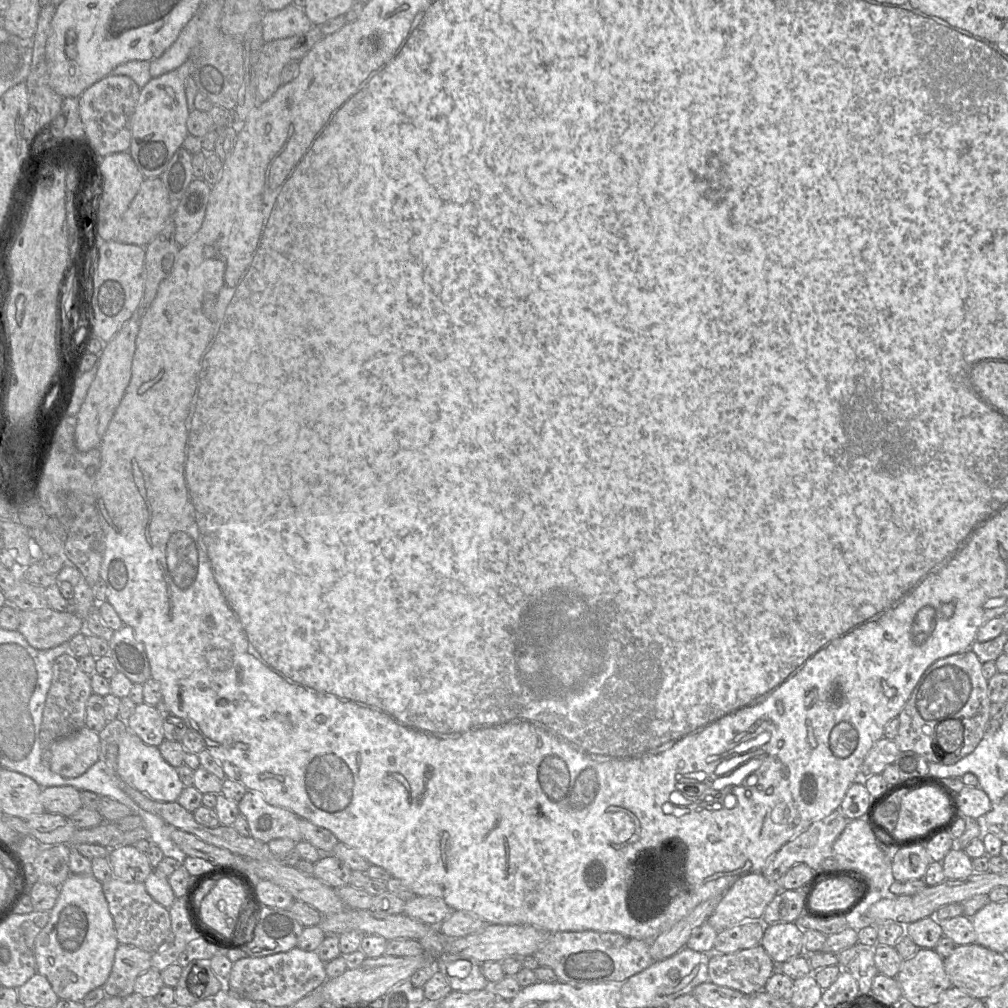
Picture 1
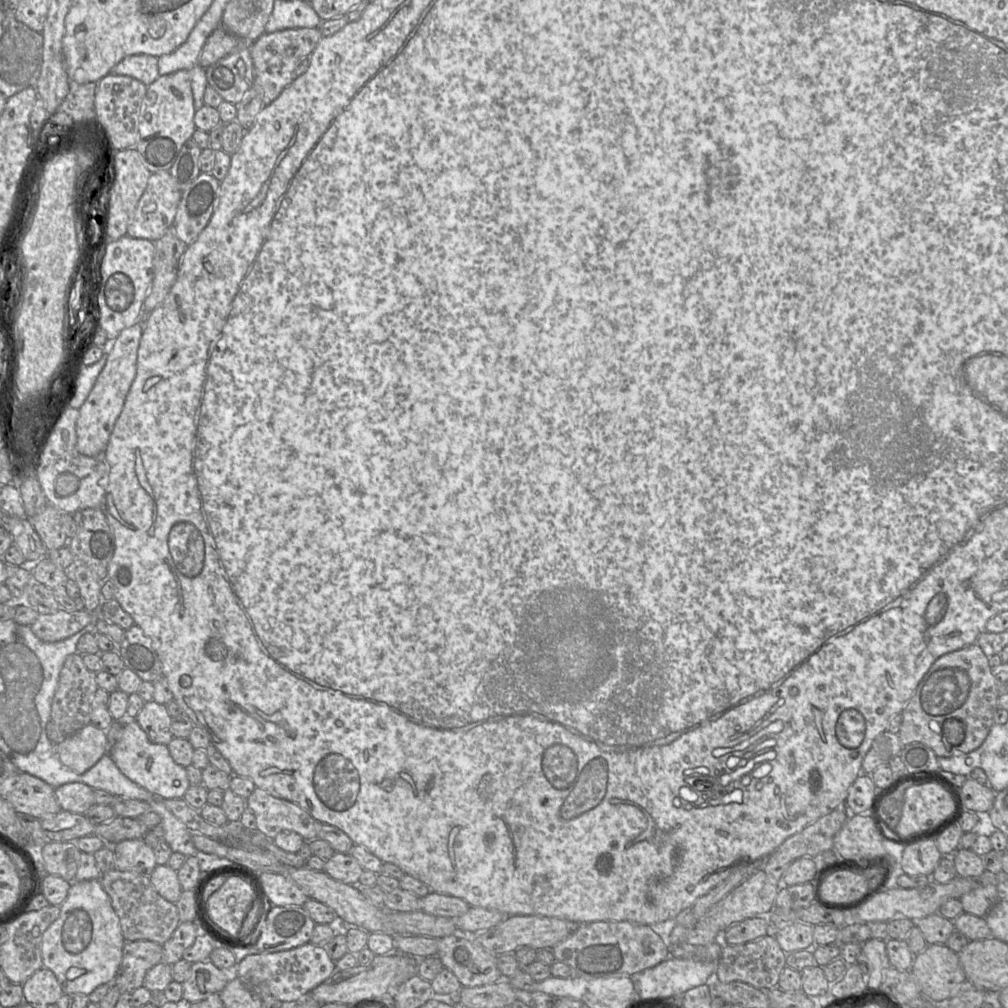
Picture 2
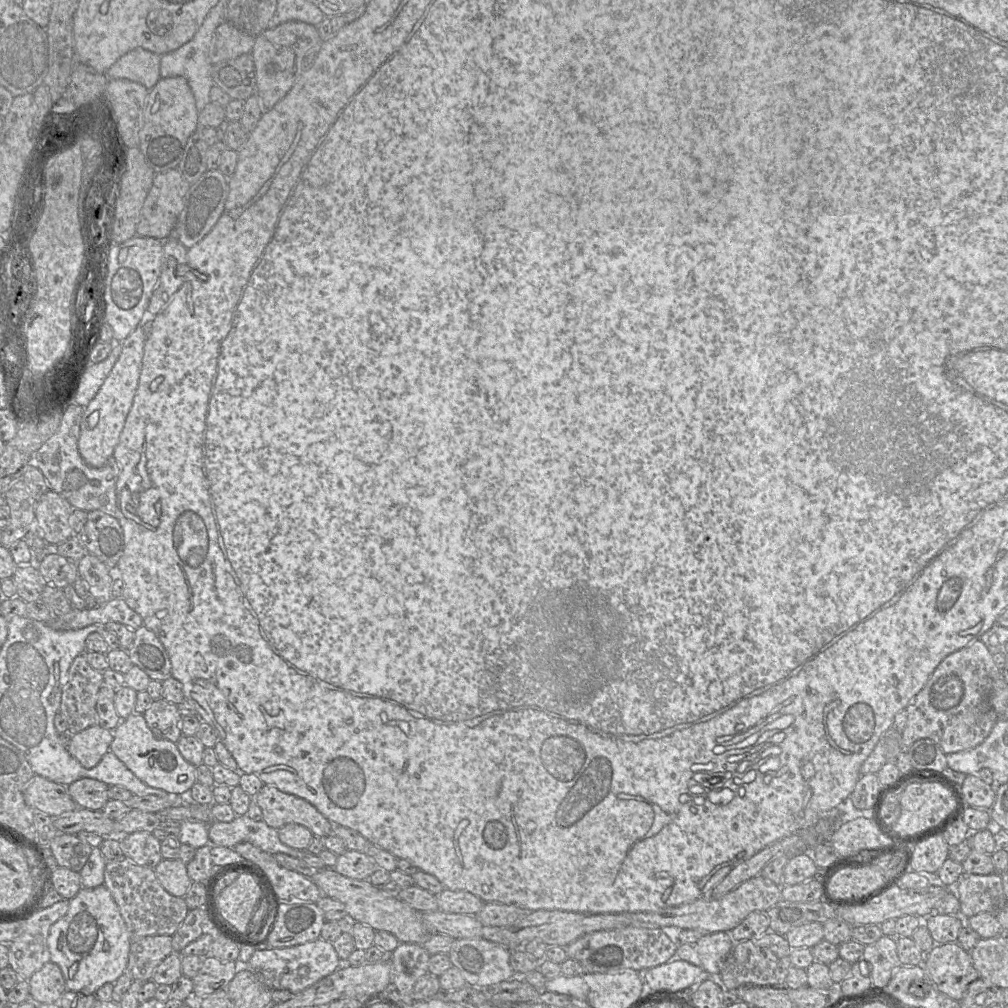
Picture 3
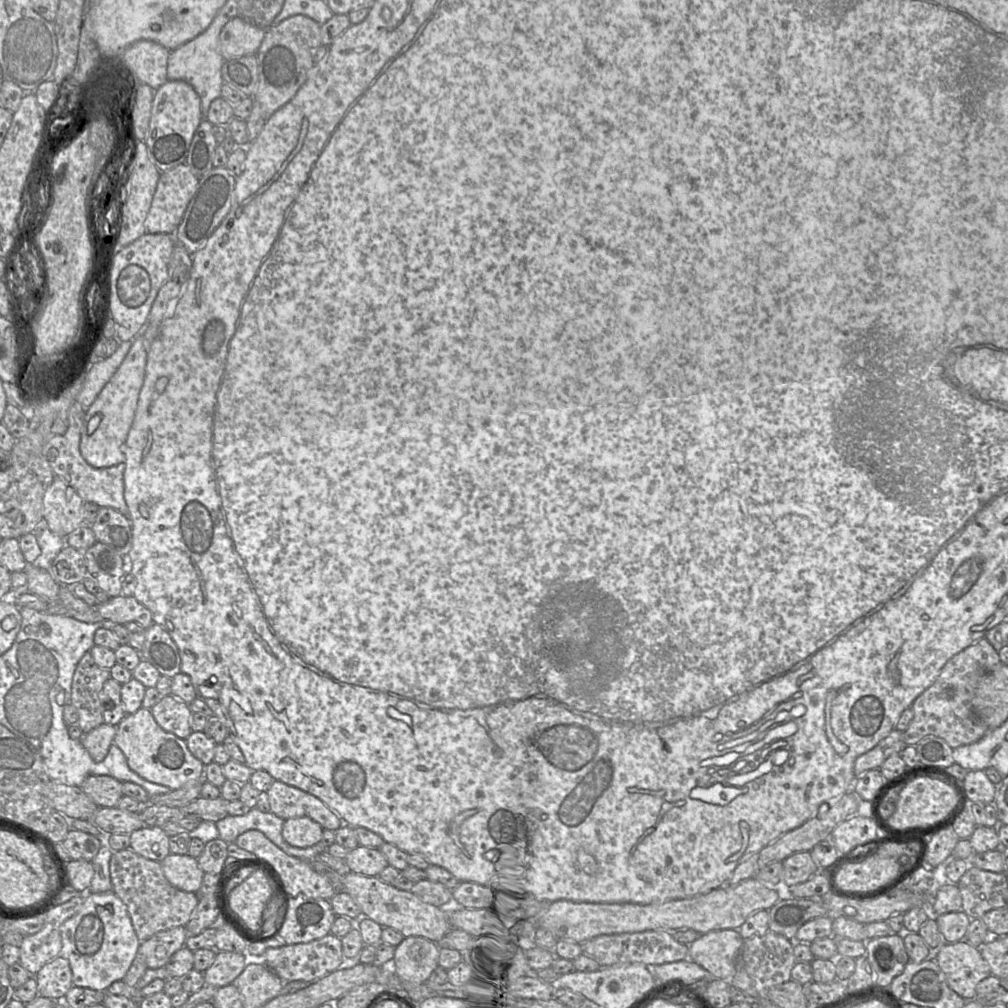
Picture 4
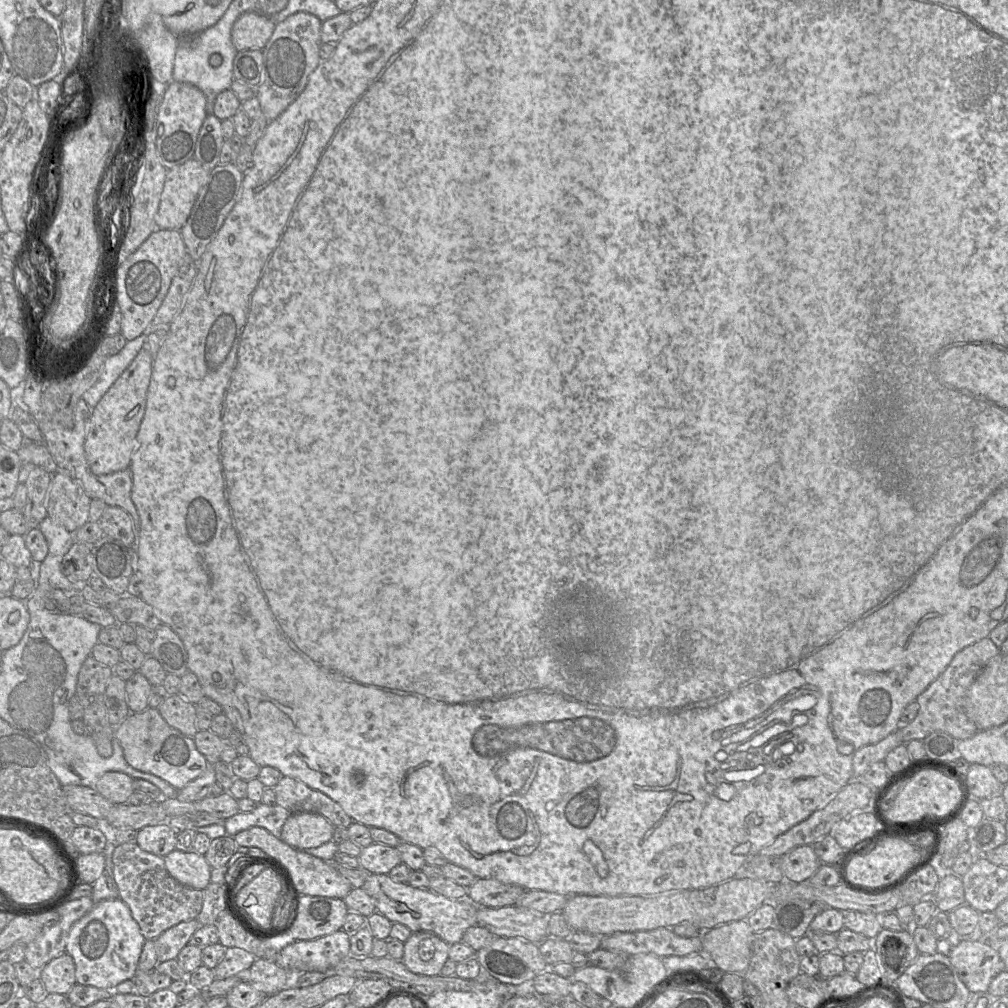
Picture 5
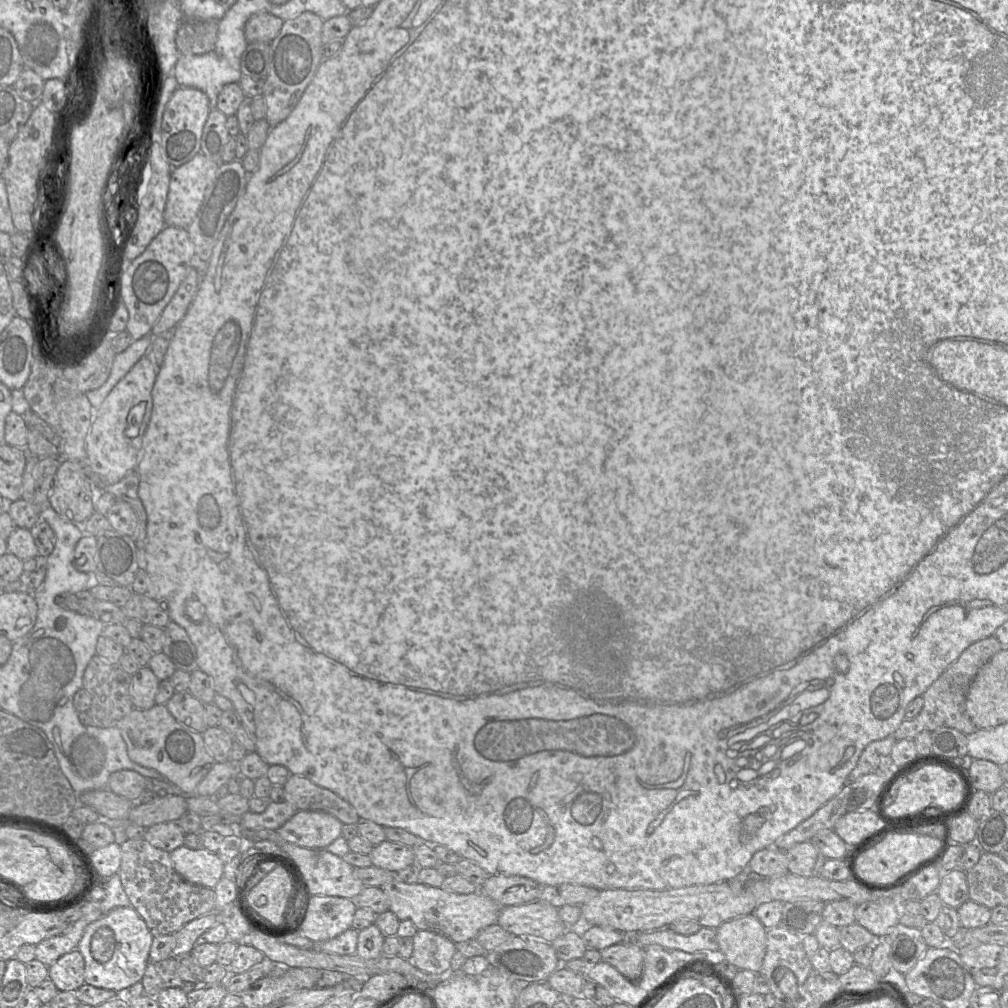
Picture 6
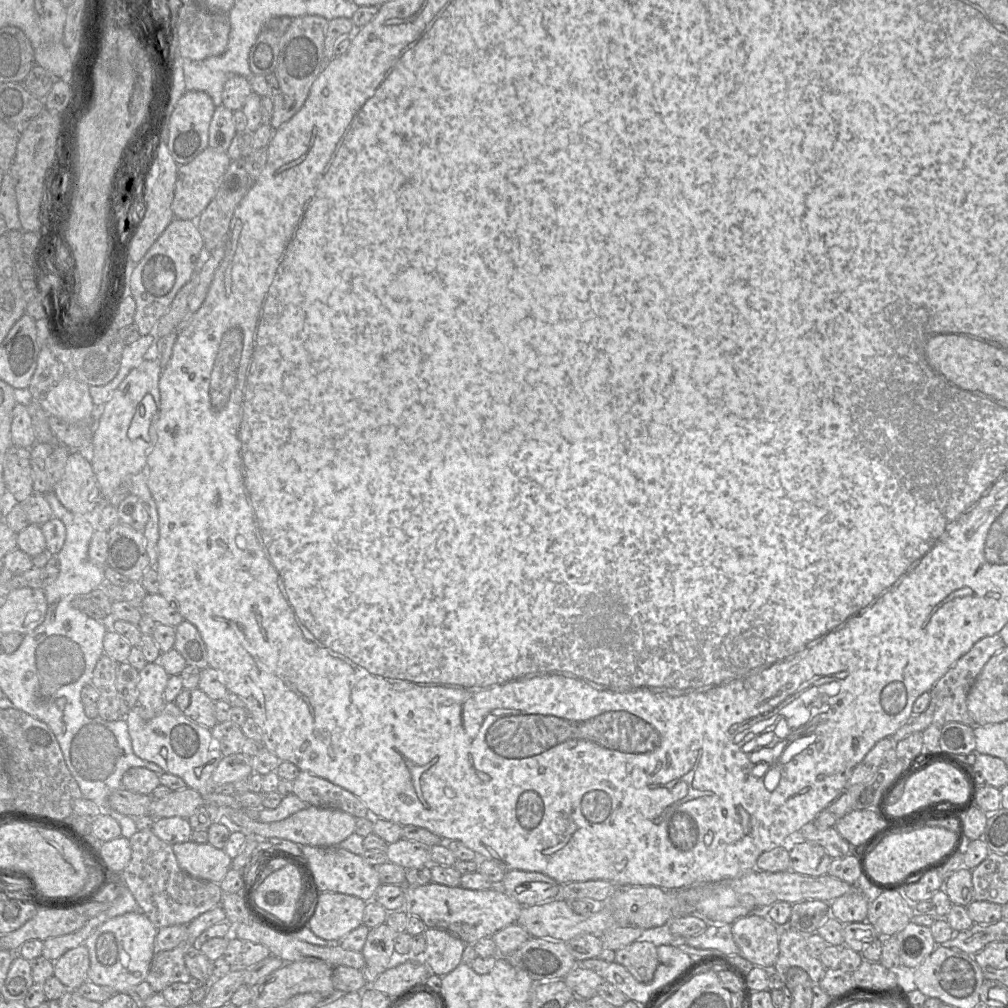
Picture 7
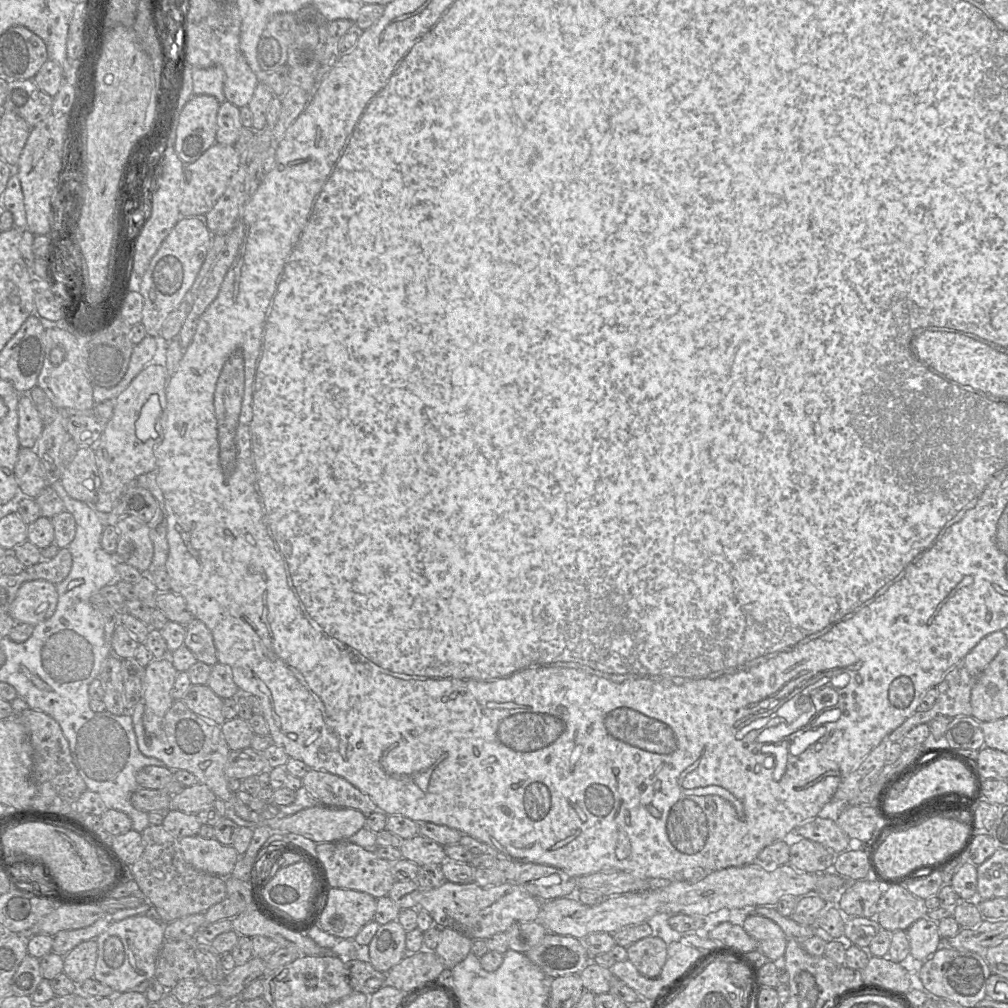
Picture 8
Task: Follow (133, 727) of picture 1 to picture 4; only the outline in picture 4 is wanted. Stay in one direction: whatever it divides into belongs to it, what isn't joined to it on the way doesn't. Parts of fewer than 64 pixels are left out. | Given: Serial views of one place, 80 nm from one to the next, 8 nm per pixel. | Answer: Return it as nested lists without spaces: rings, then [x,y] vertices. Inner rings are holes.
[[[172,695],[163,697],[150,708],[157,724],[166,732],[186,739],[191,733],[190,716],[192,712],[187,703]]]

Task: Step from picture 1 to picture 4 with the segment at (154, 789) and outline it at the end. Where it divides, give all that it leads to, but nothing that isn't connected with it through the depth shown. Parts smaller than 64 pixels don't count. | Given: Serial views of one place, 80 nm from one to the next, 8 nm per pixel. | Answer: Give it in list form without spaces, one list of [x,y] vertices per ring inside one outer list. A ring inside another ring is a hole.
[[[141,707],[126,715],[116,727],[113,743],[121,749],[132,771],[170,790],[180,789],[190,781],[203,778],[204,764],[189,751],[186,740],[163,730],[148,708]]]

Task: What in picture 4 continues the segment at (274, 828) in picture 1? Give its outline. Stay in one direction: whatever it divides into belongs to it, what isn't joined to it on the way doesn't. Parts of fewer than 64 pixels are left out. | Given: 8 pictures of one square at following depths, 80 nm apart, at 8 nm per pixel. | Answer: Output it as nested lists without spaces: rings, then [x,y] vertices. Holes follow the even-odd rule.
[[[280,780],[274,781],[267,790],[267,794],[269,798],[270,812],[283,820],[306,816],[319,823],[324,830],[331,831],[337,831],[344,824],[341,818],[322,800],[300,788],[286,784]]]

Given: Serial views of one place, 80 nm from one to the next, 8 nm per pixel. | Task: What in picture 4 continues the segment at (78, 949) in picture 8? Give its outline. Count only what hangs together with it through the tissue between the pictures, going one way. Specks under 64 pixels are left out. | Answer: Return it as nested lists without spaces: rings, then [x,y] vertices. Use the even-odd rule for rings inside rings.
[[[58,956],[44,965],[35,975],[39,996],[63,1001],[66,993],[73,987],[70,963]]]

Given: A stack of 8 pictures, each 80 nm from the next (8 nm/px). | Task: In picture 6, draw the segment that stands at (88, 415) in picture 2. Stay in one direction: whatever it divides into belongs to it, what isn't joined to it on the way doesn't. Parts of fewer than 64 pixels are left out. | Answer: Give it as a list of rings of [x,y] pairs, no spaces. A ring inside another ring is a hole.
[[[144,355],[95,409],[86,437],[86,466],[92,475],[99,478],[99,485],[115,484],[137,468],[151,417],[152,389],[159,367]]]

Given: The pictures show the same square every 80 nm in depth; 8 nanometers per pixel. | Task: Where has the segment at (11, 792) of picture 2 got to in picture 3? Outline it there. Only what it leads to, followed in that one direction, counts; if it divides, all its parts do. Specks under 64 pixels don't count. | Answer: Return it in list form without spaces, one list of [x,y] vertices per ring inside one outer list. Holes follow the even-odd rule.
[[[34,775],[24,790],[27,805],[50,816],[76,810],[78,805],[68,792],[68,786]]]

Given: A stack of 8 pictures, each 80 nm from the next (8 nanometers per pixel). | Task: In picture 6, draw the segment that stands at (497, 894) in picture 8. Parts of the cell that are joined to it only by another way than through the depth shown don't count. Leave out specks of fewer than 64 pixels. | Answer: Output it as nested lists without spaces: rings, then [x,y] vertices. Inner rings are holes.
[[[393,879],[380,886],[389,900],[389,910],[400,921],[411,920],[418,930],[440,933],[455,944],[475,939],[487,926],[497,923],[503,907],[483,893],[457,894],[425,884],[407,884]]]

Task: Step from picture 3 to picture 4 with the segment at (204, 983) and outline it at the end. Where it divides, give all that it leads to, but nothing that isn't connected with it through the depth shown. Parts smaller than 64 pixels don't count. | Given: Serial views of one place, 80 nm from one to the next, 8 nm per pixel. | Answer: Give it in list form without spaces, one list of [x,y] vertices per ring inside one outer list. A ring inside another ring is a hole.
[[[217,952],[214,963],[203,972],[205,985],[221,988],[231,984],[245,969],[248,957],[237,952]]]

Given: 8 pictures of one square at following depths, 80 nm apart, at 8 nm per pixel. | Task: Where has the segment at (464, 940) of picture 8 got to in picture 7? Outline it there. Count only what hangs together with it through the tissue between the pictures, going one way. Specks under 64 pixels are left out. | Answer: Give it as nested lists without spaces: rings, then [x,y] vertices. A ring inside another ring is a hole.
[[[427,928],[424,931],[426,949],[422,959],[436,975],[447,975],[460,963],[466,947],[461,939],[438,928]]]

